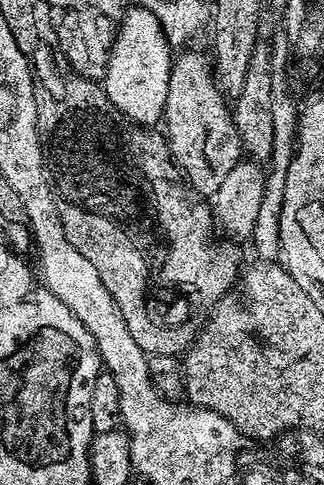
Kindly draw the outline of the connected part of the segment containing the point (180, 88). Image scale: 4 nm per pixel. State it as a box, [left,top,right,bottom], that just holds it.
[163,49,244,197]

